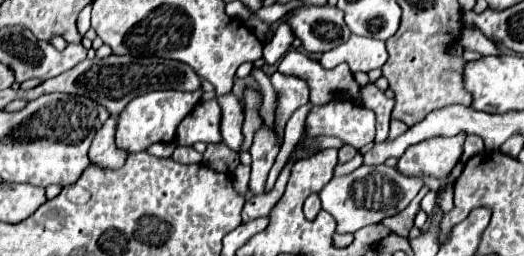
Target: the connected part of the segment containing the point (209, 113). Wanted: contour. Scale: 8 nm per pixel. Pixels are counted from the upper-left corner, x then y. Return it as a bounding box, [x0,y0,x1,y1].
[175,99,221,145]

